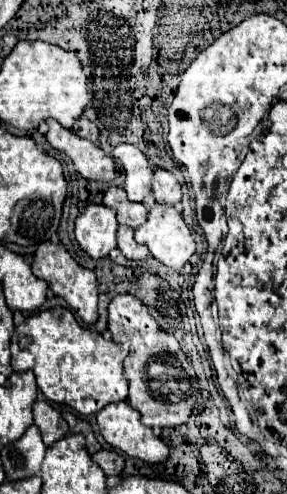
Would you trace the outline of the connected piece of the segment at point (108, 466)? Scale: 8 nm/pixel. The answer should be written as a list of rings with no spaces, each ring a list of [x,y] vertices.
[[[98,451],[96,455],[92,455],[94,463],[104,471],[106,477],[112,477],[112,475],[120,475],[122,469],[124,469],[124,457],[116,451]]]

